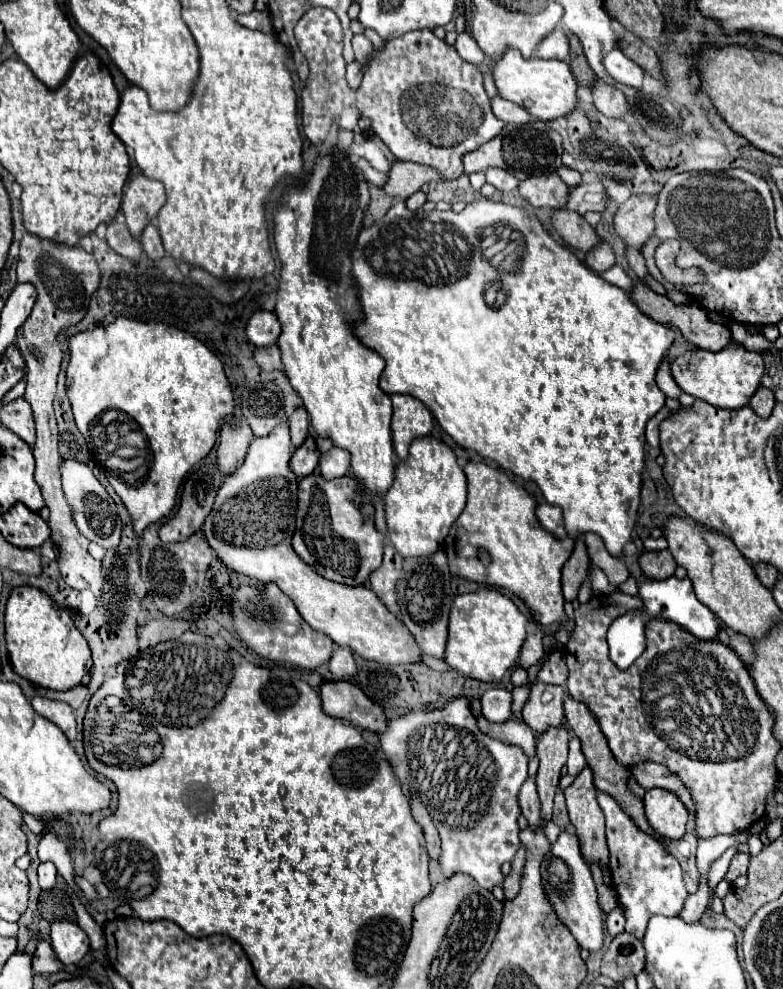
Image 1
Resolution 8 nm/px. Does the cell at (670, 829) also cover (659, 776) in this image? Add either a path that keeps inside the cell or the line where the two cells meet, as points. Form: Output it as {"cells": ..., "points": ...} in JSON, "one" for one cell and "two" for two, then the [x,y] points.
{"cells":"two","points":[[646,790],[654,788],[667,789],[667,791],[679,797],[690,814]]}

